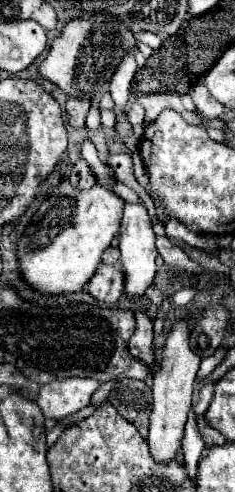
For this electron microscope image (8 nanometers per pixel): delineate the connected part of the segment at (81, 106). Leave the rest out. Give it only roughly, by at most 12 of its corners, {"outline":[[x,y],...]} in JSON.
{"outline":[[69,97],[65,111],[73,127],[85,127],[89,101]]}

